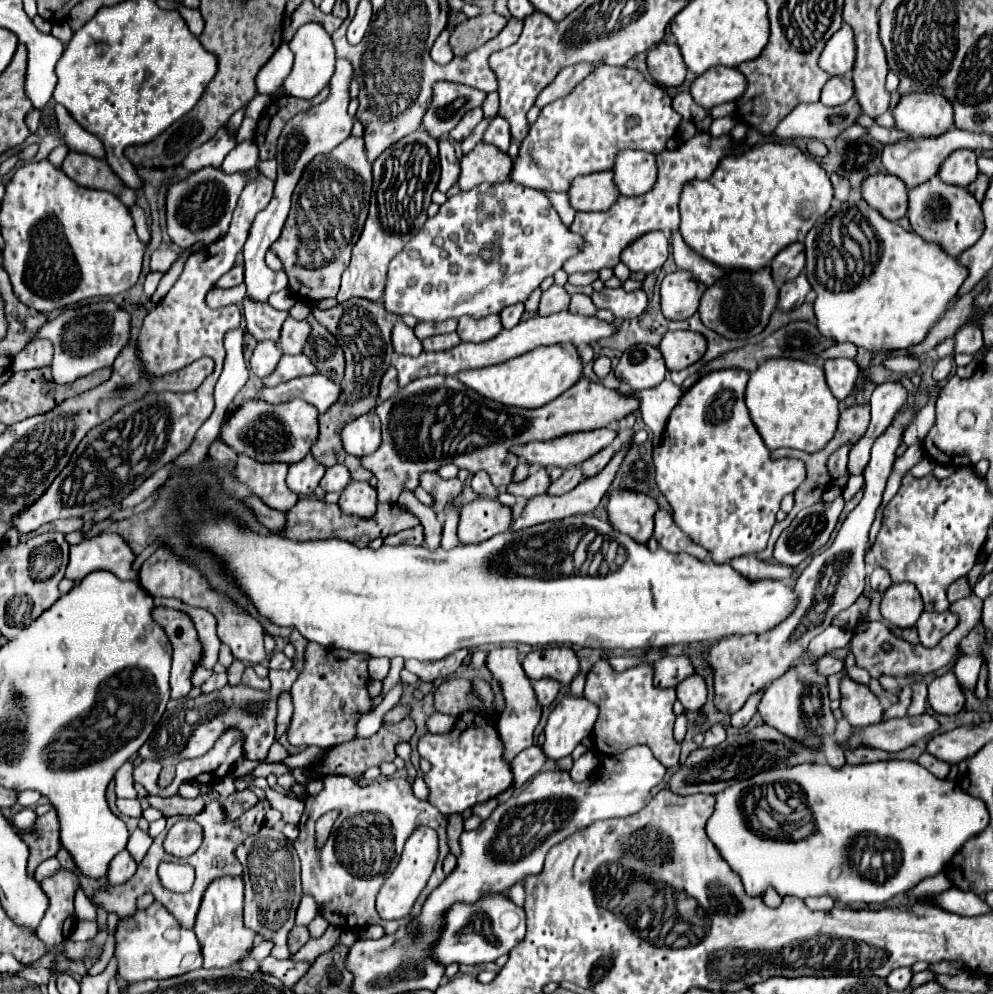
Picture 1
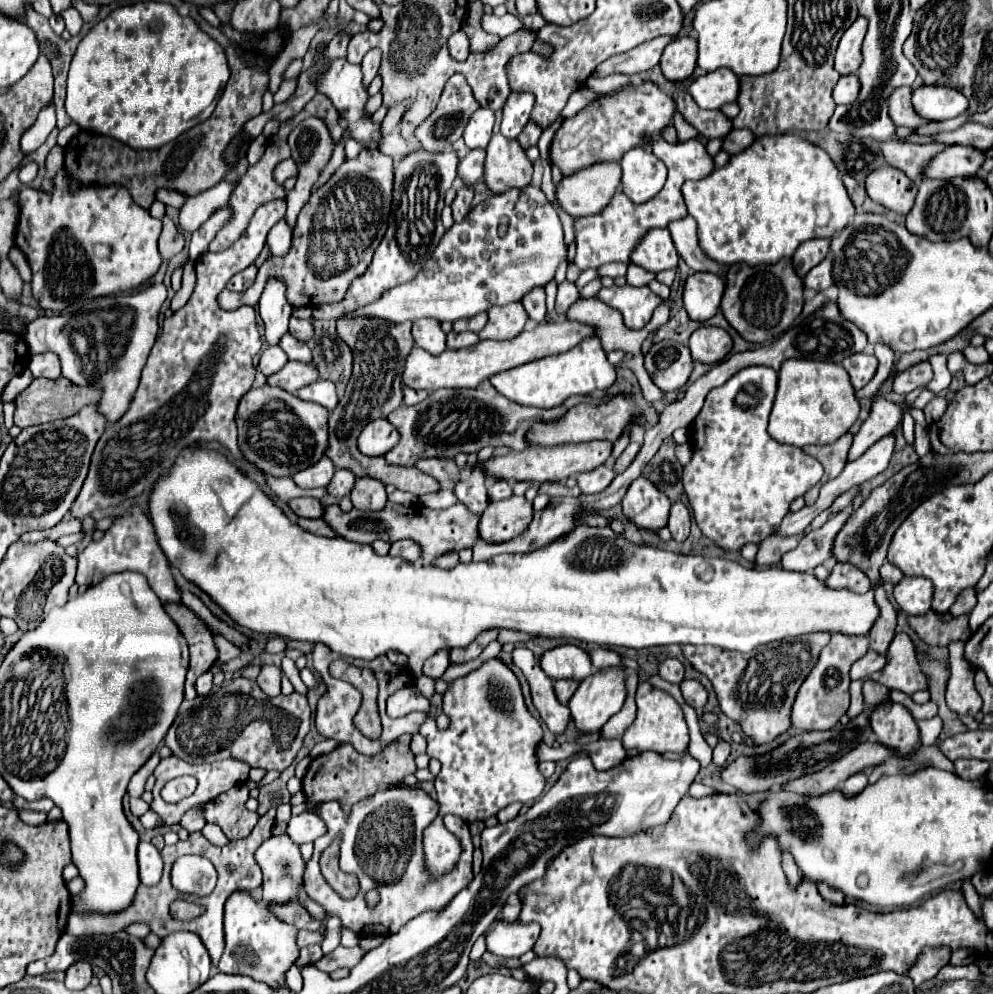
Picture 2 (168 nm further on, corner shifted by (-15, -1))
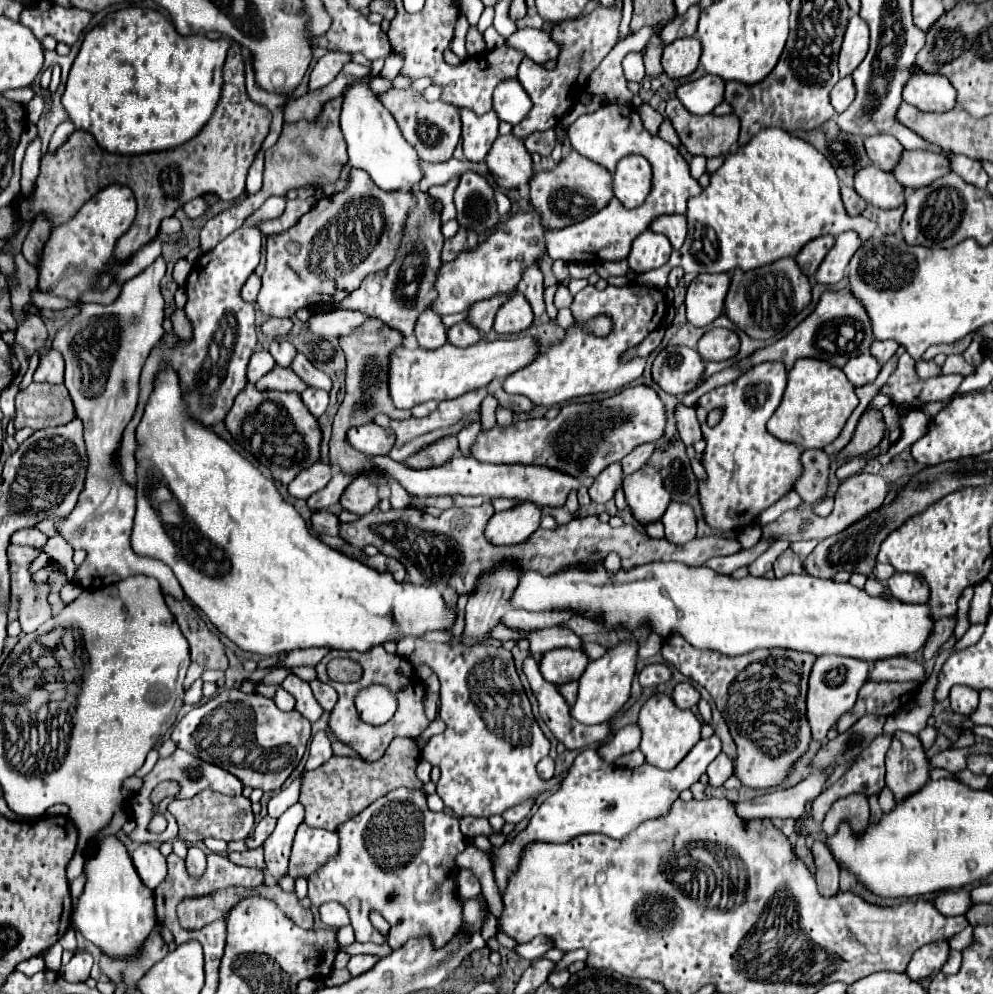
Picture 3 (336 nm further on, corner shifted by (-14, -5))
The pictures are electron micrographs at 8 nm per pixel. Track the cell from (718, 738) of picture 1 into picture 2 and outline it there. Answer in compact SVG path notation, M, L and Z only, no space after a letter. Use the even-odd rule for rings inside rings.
M719 739L717 747L713 749L713 763L715 763L717 767L723 767L723 765L725 765L725 761L727 761L727 757L729 757L729 753L731 753L729 741L725 741L725 739Z

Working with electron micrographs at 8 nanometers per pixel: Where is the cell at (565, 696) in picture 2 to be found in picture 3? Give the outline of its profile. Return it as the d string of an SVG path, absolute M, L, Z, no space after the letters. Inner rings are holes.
M564 683L564 685L560 685L558 689L560 689L562 697L566 699L566 703L568 703L568 705L574 705L576 693L578 693L578 683Z

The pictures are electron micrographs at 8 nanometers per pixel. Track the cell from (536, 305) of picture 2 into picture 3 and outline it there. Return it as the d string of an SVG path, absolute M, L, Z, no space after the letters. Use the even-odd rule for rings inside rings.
M534 263L530 267L524 269L522 273L522 281L518 283L518 293L526 295L526 299L530 301L534 315L540 317L544 313L544 285L542 285L542 271L540 267Z

